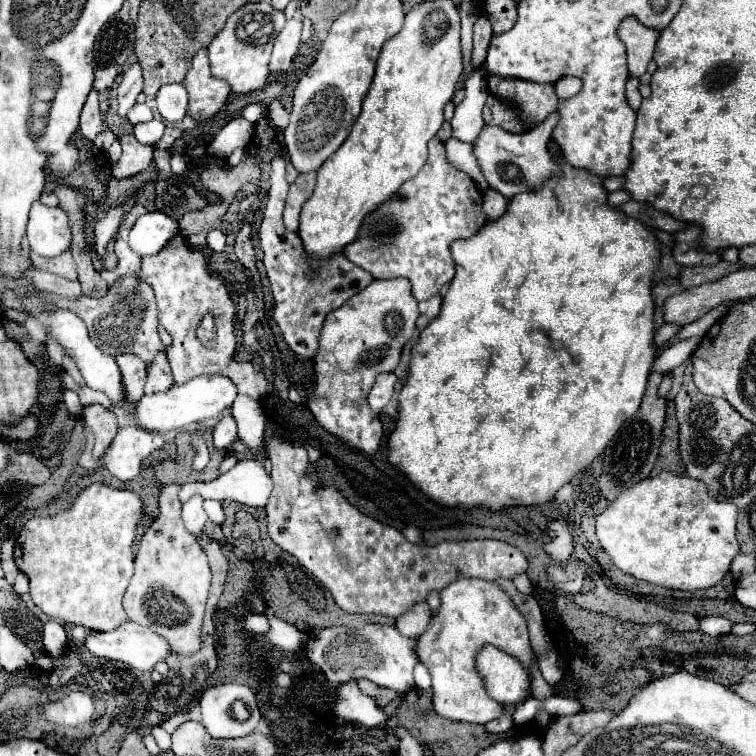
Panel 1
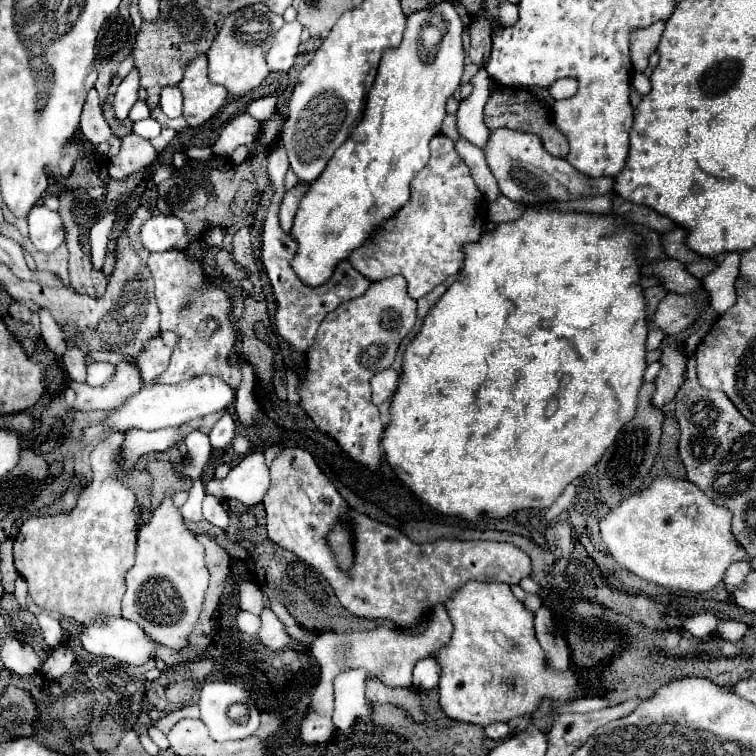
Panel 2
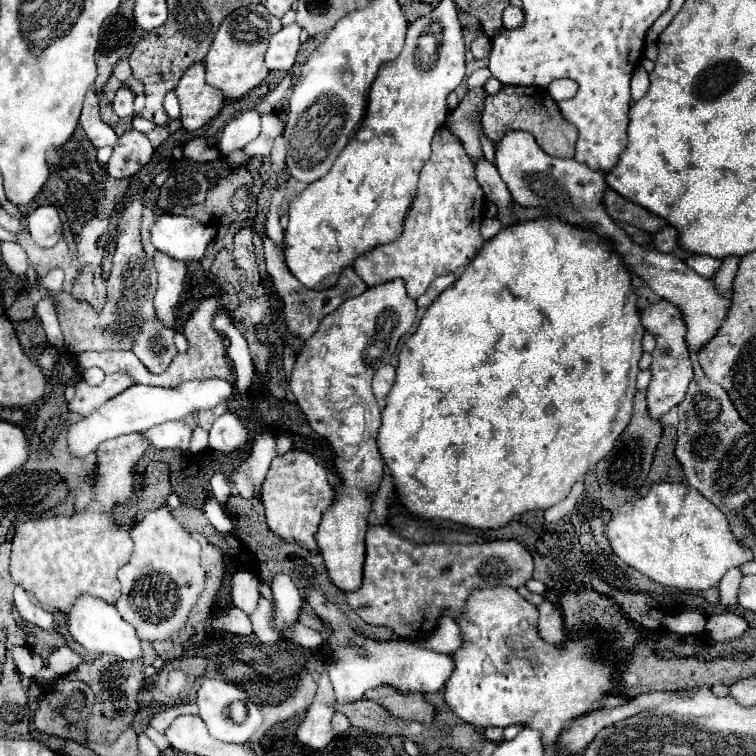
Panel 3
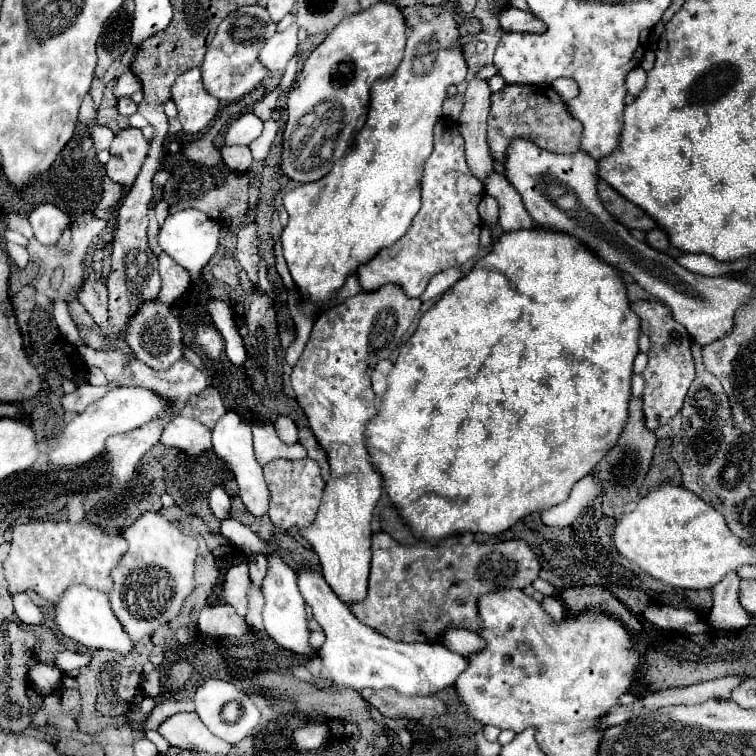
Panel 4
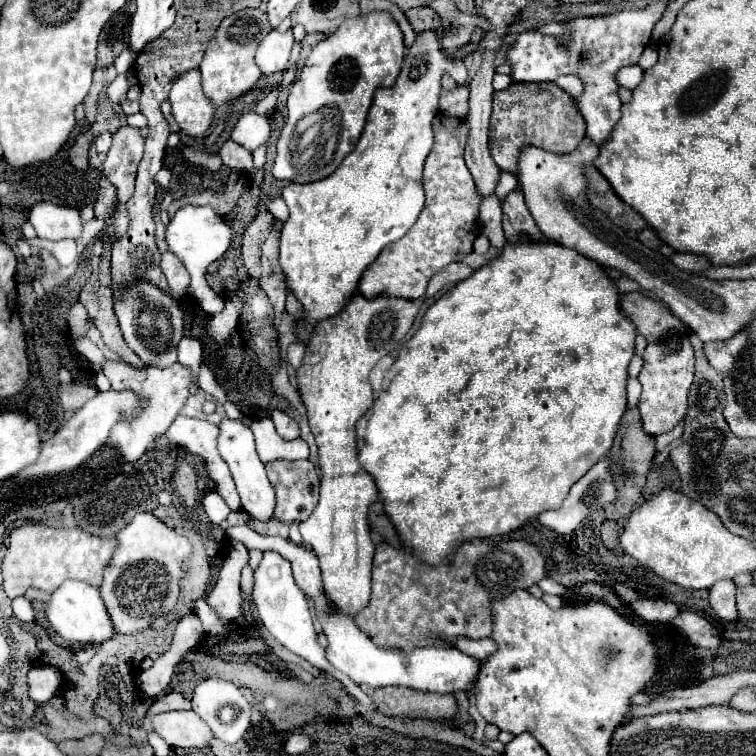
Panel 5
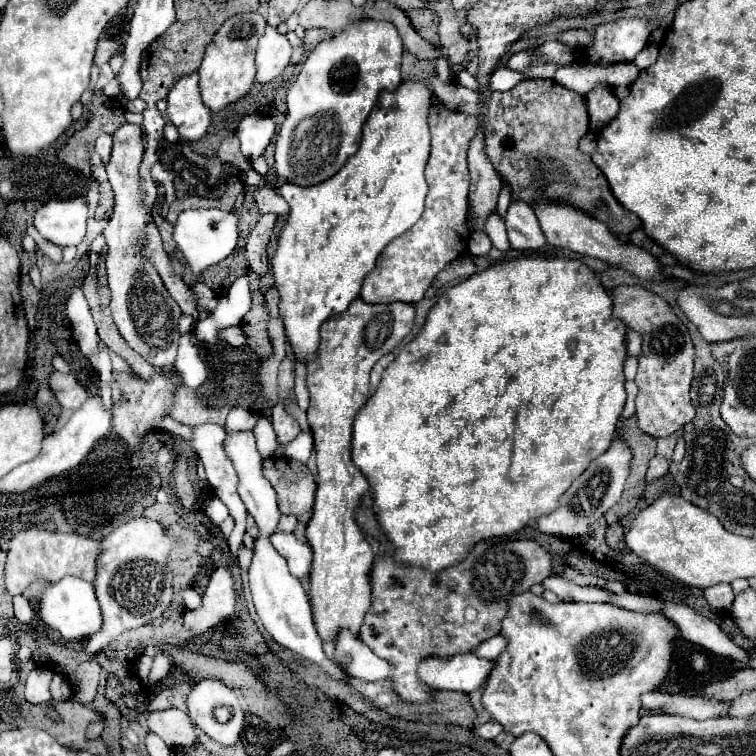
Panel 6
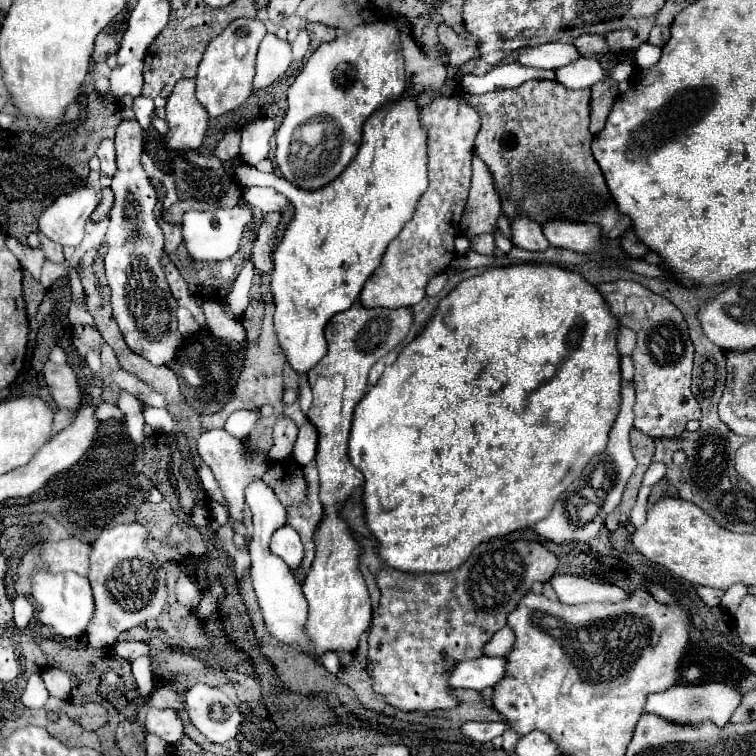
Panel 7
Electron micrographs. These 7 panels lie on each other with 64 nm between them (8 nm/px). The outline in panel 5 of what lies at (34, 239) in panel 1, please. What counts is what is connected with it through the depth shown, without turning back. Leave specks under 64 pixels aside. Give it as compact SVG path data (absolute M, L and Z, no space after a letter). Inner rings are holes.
M40 202L30 210L28 216L34 226L38 238L42 240L62 240L62 238L78 238L83 231L80 214L76 208L56 206L50 202Z

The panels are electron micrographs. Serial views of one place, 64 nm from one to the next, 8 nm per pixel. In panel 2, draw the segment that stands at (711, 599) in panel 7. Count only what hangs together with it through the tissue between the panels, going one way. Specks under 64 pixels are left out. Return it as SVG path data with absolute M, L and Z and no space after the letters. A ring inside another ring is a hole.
M738 560L738 562L734 562L734 564L728 568L726 576L724 576L724 582L726 582L728 592L734 592L736 586L740 584L740 580L744 580L744 576L748 576L750 572L752 572L750 560ZM722 620L722 624L718 626L718 630L714 632L714 636L724 638L724 640L740 640L744 634L748 632L748 626L744 622L734 622L734 620Z

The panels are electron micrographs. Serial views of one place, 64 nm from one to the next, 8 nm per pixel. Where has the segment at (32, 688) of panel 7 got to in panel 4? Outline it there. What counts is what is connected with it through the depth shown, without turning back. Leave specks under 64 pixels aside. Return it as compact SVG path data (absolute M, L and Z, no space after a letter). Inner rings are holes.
M38 664L28 672L28 680L40 696L46 696L62 684L62 672L52 664Z

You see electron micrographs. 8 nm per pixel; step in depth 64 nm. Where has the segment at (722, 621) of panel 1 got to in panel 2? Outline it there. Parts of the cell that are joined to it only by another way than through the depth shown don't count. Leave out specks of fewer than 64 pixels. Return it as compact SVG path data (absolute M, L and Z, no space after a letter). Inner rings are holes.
M696 614L688 618L688 624L684 624L684 630L688 630L692 636L710 636L718 630L718 624L722 620L712 614Z

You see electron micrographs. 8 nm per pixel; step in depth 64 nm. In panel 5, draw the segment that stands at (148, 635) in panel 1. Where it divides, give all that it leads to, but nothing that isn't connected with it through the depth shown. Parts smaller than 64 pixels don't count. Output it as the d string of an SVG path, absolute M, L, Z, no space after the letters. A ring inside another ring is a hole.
M68 580L64 582L52 596L48 602L48 610L46 610L48 622L52 624L52 628L70 642L80 642L80 644L102 644L106 640L116 638L116 628L112 624L112 618L104 606L104 600L100 596L98 588L92 588L90 584L84 584L80 580Z

